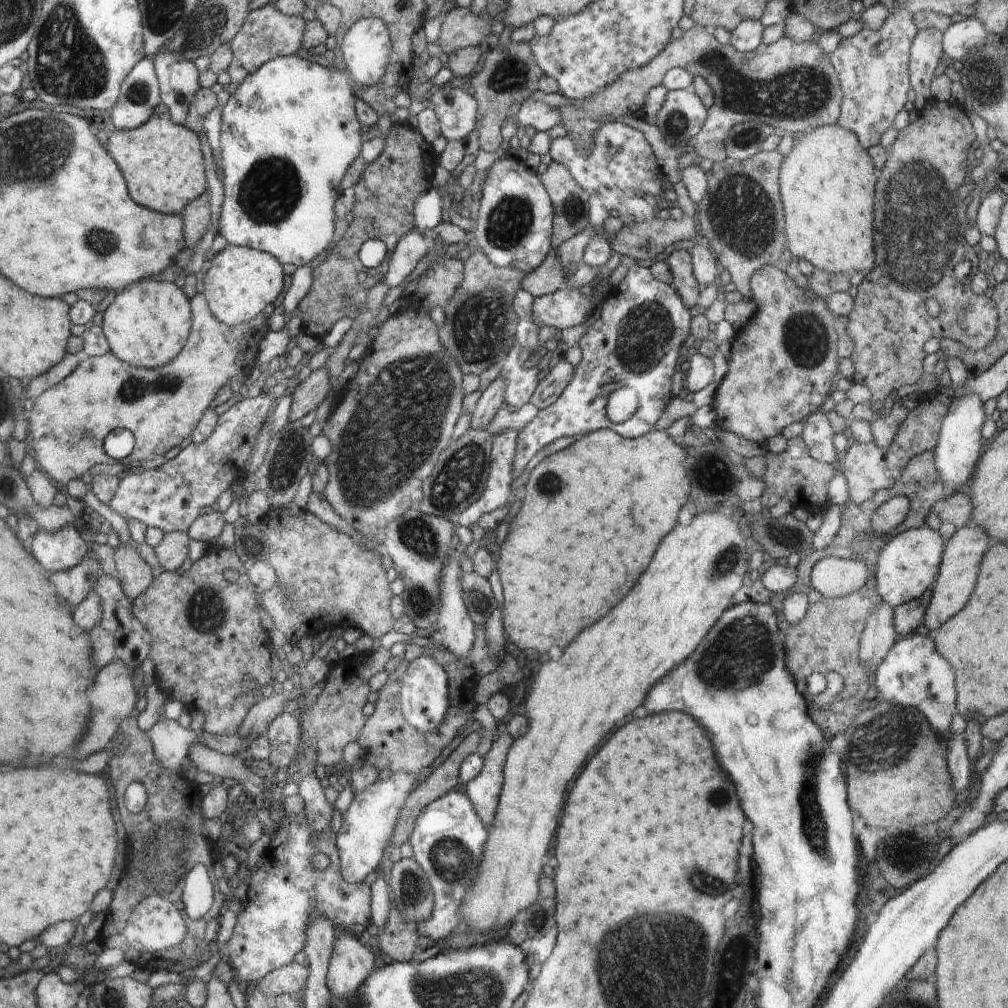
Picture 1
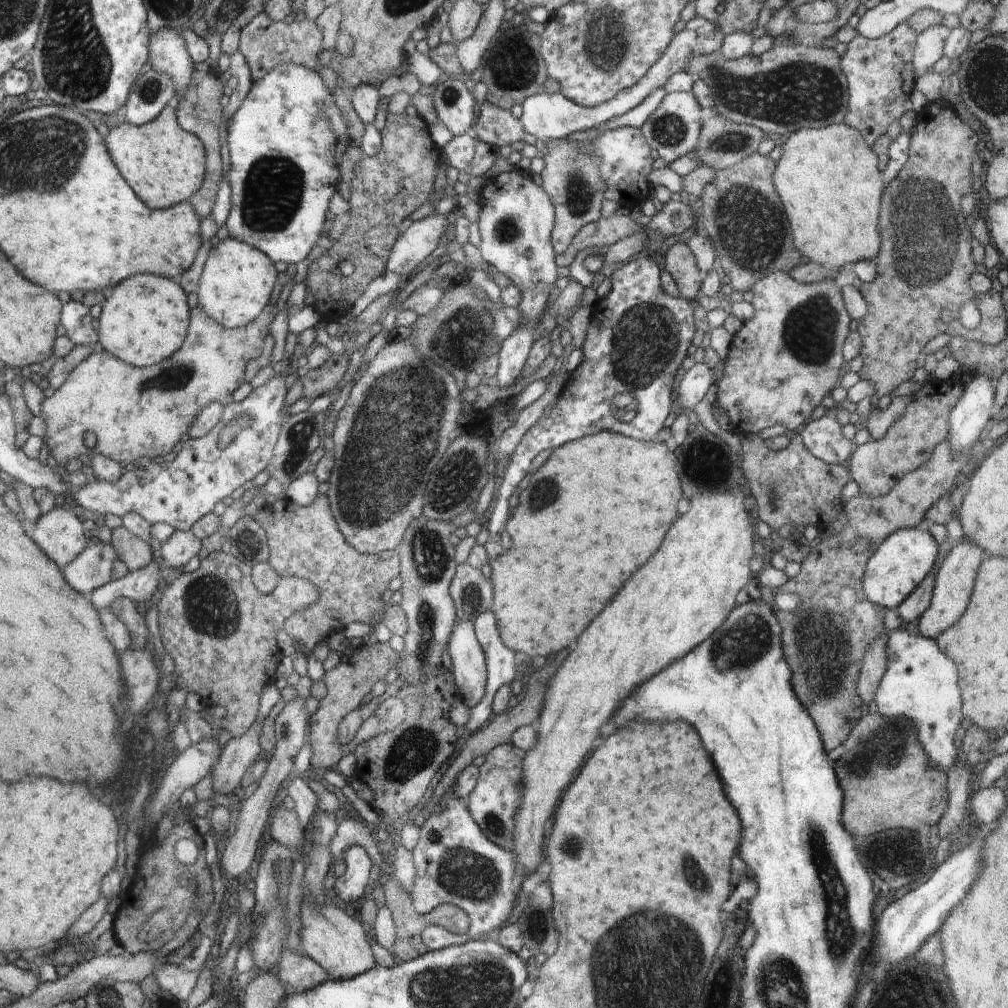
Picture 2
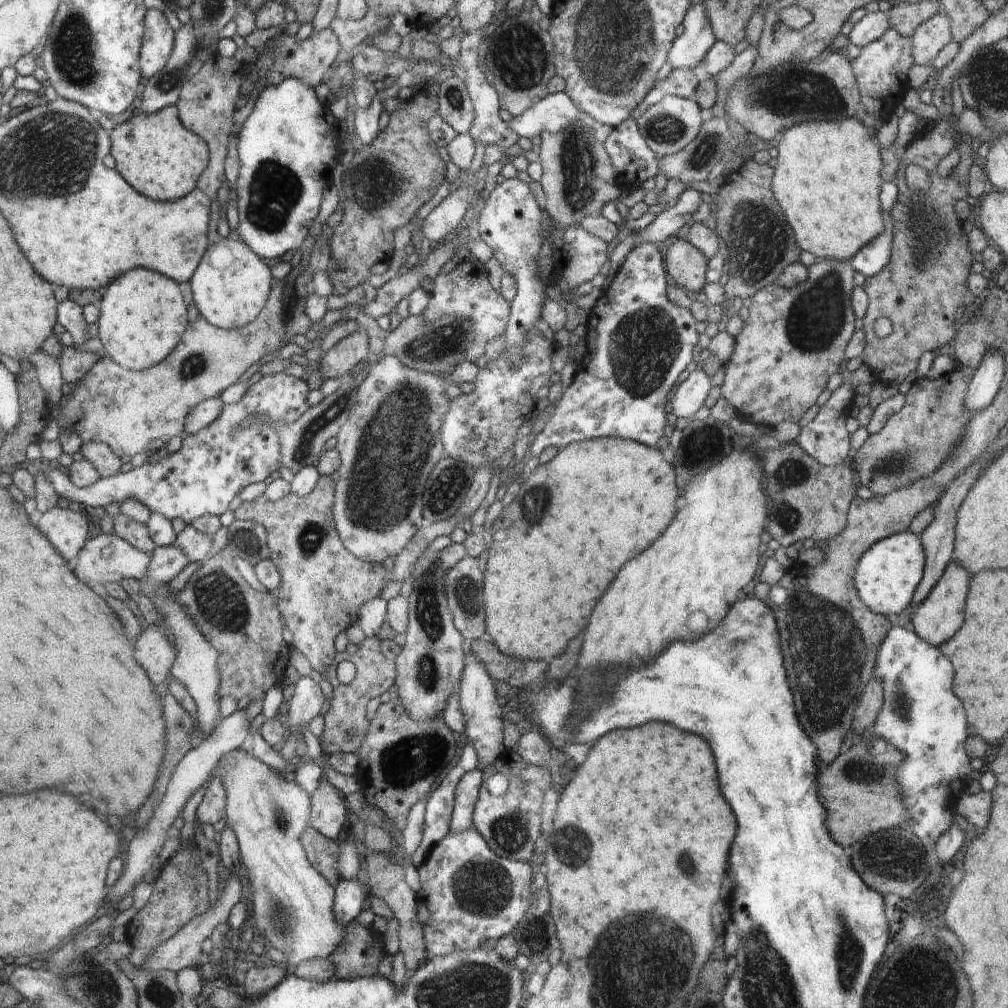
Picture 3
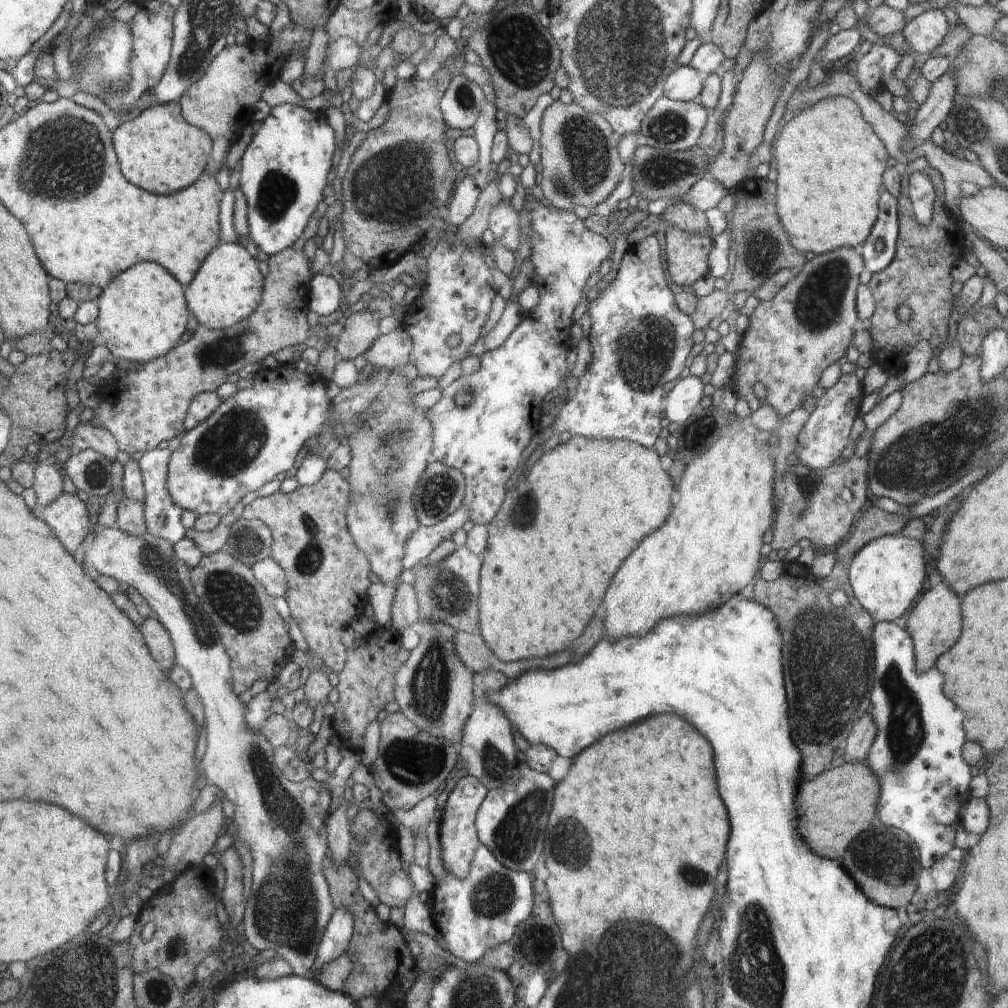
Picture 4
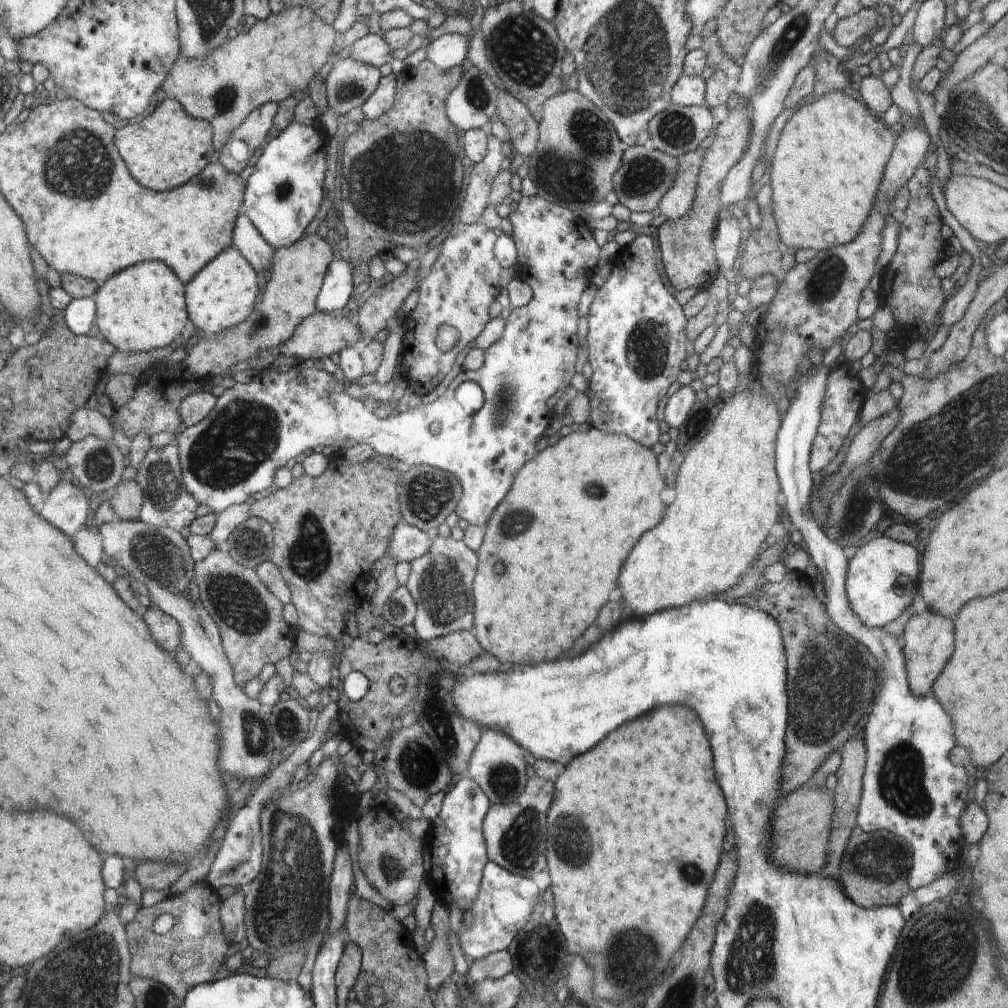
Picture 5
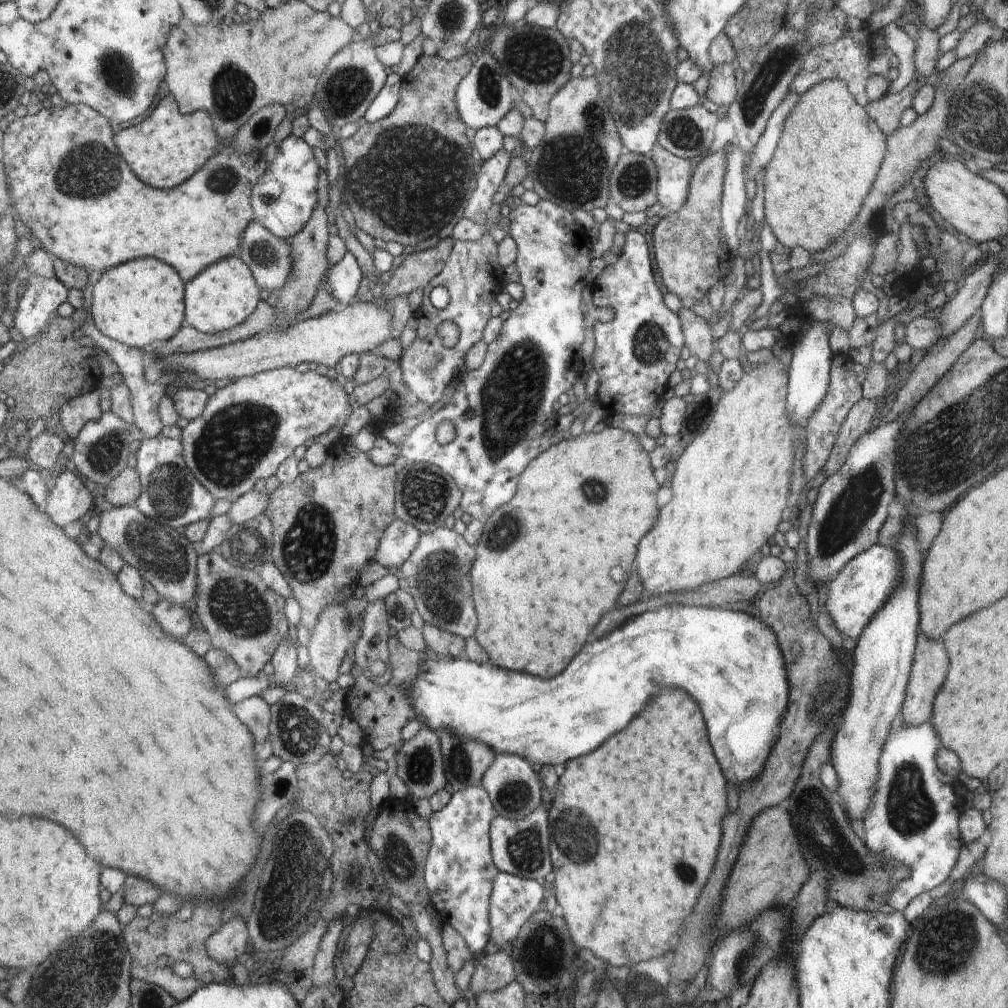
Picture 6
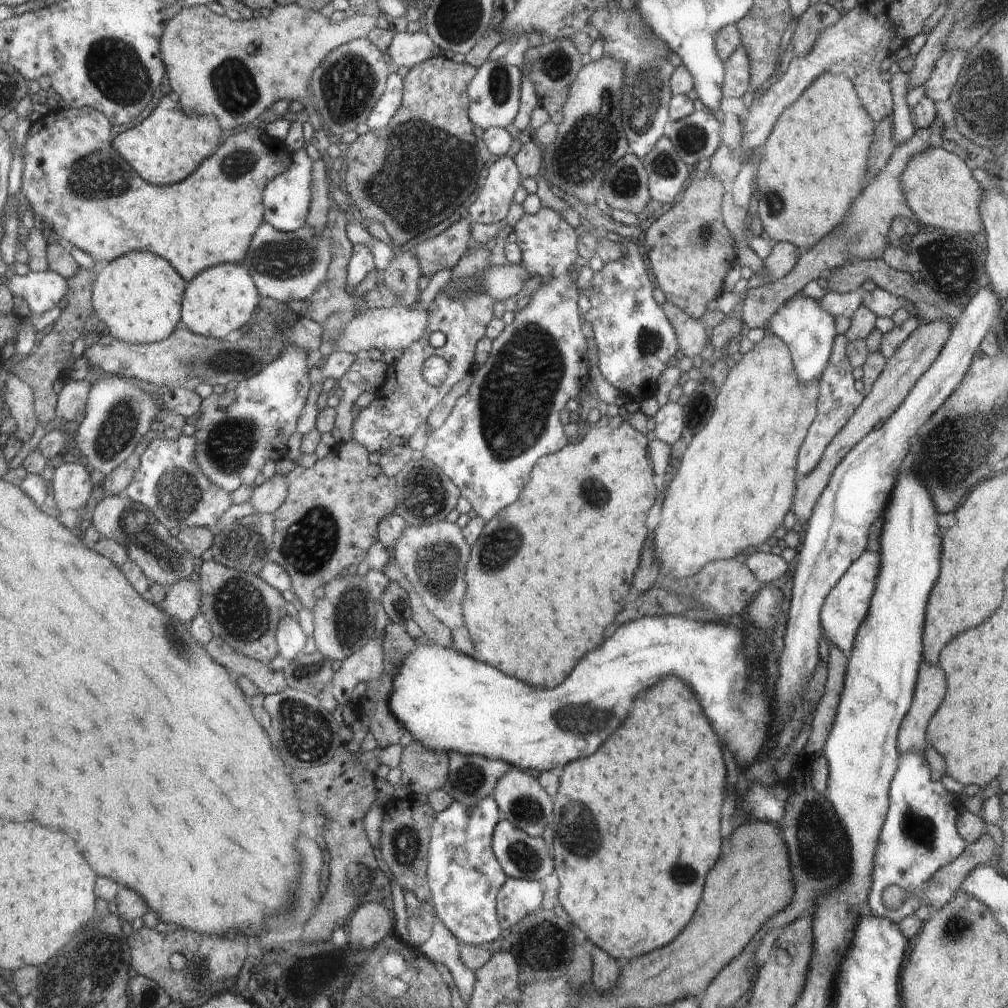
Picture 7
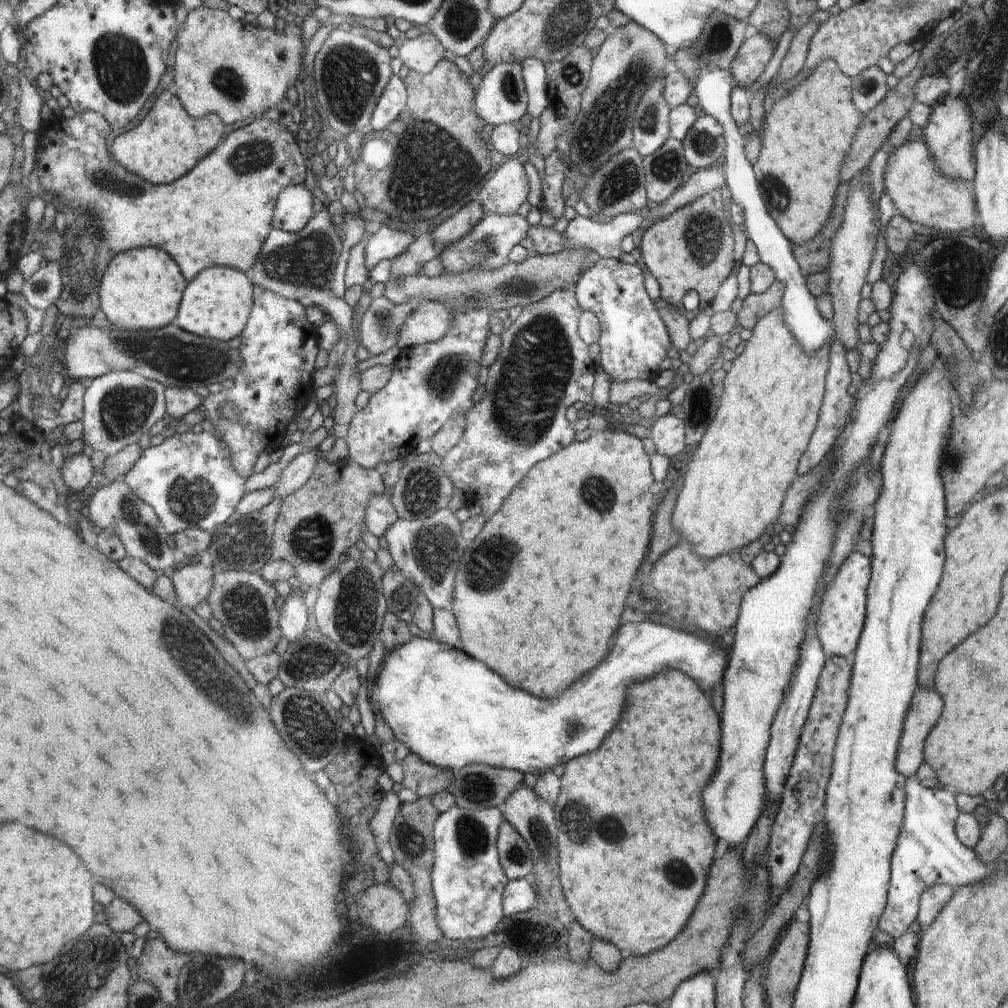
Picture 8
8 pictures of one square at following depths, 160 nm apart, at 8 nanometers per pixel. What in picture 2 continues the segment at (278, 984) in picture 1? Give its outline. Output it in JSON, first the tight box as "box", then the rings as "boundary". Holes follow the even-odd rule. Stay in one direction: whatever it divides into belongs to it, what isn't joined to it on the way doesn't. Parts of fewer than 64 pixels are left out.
{"box":[274,948,330,993],"boundary":[[[289,948],[282,952],[274,970],[278,973],[278,978],[291,986],[296,993],[316,988],[330,978],[313,958],[295,954]]]}

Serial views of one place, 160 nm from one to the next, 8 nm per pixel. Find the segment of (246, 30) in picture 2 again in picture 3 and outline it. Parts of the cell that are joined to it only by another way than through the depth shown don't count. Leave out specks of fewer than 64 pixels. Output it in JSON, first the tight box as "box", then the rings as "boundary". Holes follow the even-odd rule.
{"box":[266,27,342,89],"boundary":[[[331,27],[322,30],[315,36],[311,37],[310,35],[302,43],[297,42],[295,35],[281,34],[276,38],[270,39],[266,45],[273,52],[273,65],[268,74],[268,84],[276,86],[282,83],[285,78],[292,77],[300,79],[313,89],[322,83],[324,74],[330,71],[330,66],[334,64],[338,52],[342,48],[342,43],[339,42]]]}

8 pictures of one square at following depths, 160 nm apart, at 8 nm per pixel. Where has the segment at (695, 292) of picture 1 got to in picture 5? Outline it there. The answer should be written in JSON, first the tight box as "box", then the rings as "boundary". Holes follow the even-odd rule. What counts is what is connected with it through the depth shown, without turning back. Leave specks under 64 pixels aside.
{"box":[657,97,752,291],"boundary":[[[731,97],[730,115],[715,130],[714,136],[708,142],[705,150],[700,172],[697,176],[697,191],[692,208],[682,218],[668,219],[657,229],[659,253],[662,255],[664,274],[668,284],[675,291],[685,288],[704,288],[712,282],[716,276],[716,250],[712,244],[712,232],[716,226],[716,216],[720,216],[719,209],[721,200],[721,186],[728,176],[730,169],[741,160],[746,145],[749,144],[749,122],[752,117],[748,116],[743,103]]]}

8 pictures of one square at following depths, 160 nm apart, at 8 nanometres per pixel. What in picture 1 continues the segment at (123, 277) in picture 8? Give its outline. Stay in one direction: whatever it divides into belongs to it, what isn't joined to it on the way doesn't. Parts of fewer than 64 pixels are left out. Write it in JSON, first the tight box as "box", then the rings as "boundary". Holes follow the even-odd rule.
{"box":[101,279,190,368],"boundary":[[[143,279],[118,293],[106,308],[101,324],[110,352],[132,366],[158,368],[174,360],[186,345],[190,334],[190,304],[184,292],[160,280]]]}

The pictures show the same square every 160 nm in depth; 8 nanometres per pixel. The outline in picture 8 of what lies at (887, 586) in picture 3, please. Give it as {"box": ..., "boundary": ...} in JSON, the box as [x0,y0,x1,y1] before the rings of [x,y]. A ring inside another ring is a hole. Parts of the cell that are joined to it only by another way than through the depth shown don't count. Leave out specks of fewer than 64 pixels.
{"box":[815,550,871,659],"boundary":[[[854,550],[828,578],[817,608],[815,629],[827,657],[852,659],[867,619],[867,586],[871,579],[871,557]]]}

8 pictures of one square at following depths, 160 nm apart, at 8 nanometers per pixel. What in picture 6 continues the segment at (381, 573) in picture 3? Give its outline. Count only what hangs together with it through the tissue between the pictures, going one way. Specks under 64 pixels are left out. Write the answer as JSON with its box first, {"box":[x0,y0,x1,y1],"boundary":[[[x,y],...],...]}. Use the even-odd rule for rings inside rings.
{"box":[263,438,398,632],"boundary":[[[340,438],[328,452],[322,466],[310,467],[306,472],[299,472],[292,482],[280,484],[268,495],[267,507],[263,512],[273,526],[272,561],[288,579],[293,597],[301,608],[300,625],[310,632],[325,606],[343,601],[348,592],[351,592],[352,586],[360,585],[362,570],[366,570],[366,566],[370,566],[370,560],[377,557],[385,530],[397,519],[397,498],[394,492],[398,467],[394,464],[382,466],[374,463],[368,454],[356,449],[350,442],[350,438]],[[320,540],[324,540],[324,552],[318,544]]]}

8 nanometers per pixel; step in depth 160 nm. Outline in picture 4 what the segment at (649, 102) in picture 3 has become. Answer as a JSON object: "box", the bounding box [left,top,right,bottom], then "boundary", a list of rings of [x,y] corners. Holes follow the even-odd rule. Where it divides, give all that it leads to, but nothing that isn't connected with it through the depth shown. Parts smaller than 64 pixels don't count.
{"box":[663,65,704,101],"boundary":[[[680,65],[664,80],[663,96],[674,101],[697,101],[704,77],[692,66]]]}

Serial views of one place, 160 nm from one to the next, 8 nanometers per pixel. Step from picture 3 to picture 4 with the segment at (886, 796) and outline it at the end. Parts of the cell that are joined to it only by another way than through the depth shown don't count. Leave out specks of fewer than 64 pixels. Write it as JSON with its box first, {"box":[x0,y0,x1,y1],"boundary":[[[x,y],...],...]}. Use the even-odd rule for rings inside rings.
{"box":[798,762,880,861],"boundary":[[[846,762],[832,767],[810,782],[801,783],[798,790],[798,831],[814,854],[836,861],[844,860],[846,848],[872,824],[876,816],[880,786],[874,772],[865,762]]]}

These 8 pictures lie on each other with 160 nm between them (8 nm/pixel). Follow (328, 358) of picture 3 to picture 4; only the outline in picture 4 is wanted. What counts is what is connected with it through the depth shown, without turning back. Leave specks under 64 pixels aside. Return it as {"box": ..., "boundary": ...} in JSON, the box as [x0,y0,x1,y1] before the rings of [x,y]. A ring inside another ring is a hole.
{"box":[335,309,382,360],"boundary":[[[365,309],[348,315],[344,330],[335,342],[336,358],[353,360],[359,355],[365,355],[382,336],[379,330],[380,319],[378,314]]]}

